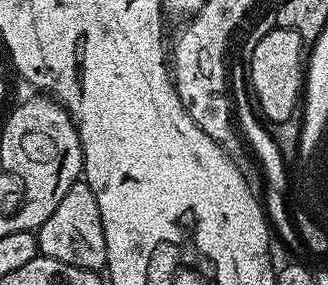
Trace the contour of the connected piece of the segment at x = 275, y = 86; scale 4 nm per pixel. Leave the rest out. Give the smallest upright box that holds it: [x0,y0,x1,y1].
[251,26,305,125]

